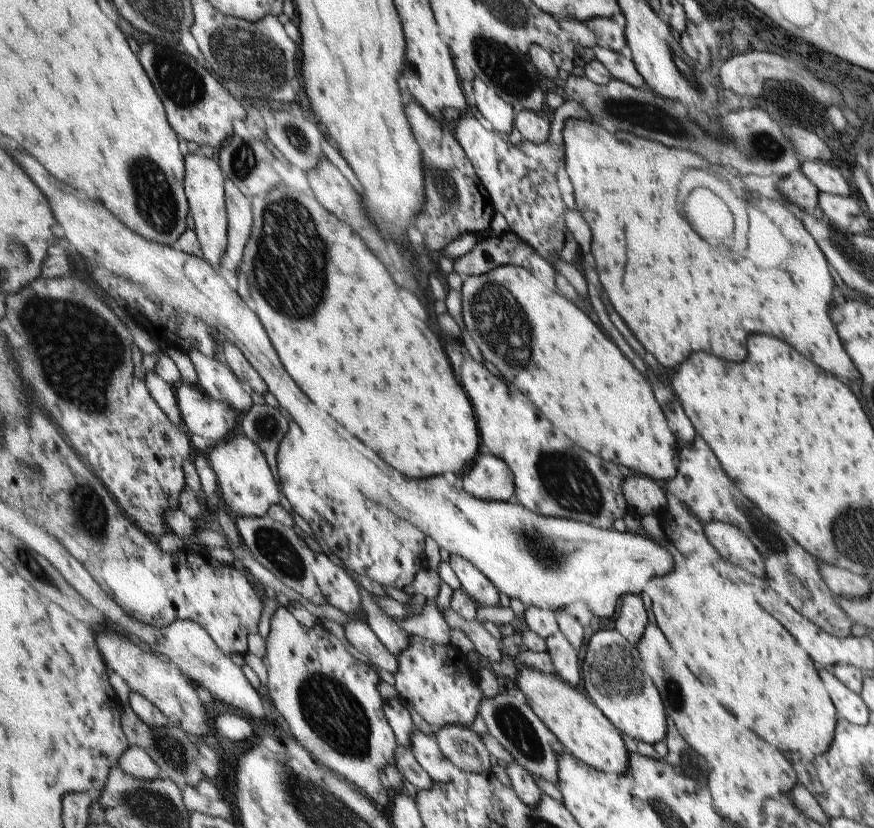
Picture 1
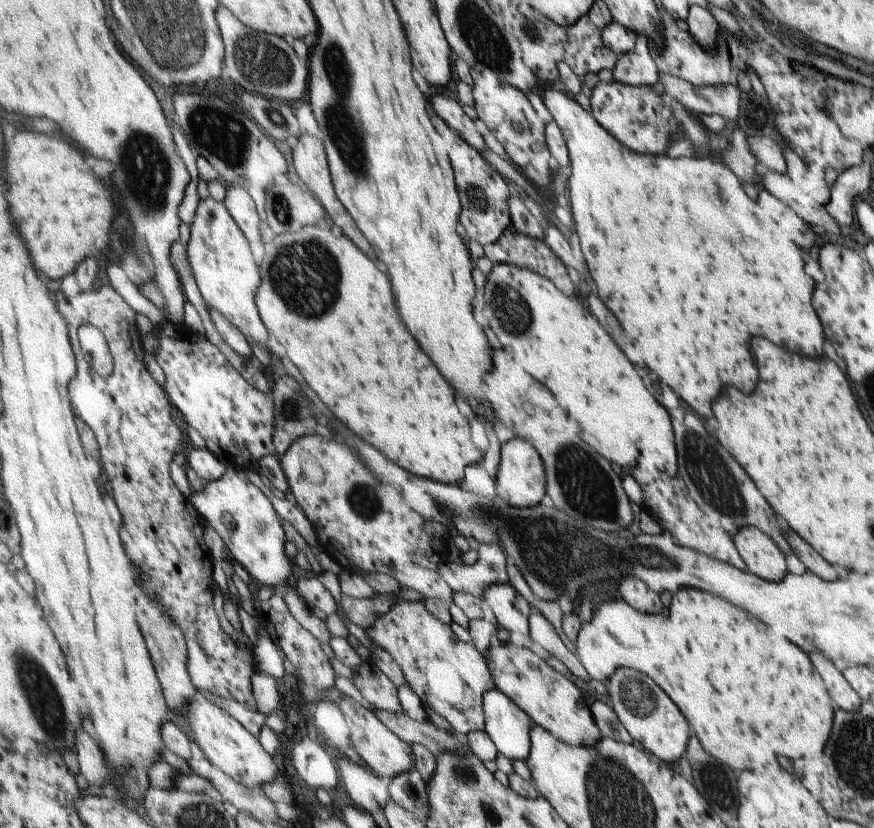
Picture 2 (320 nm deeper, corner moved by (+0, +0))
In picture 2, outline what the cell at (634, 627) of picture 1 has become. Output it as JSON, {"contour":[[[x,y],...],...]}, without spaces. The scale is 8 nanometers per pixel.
{"contour":[[[635,576],[621,578],[621,582],[617,585],[619,598],[631,604],[637,612],[651,612],[651,614],[661,612],[660,595],[649,590],[639,578]]]}

